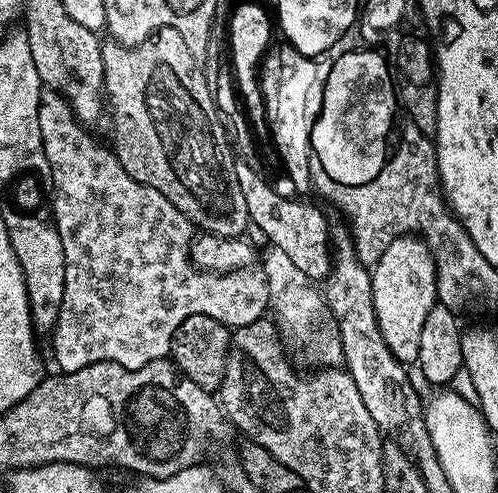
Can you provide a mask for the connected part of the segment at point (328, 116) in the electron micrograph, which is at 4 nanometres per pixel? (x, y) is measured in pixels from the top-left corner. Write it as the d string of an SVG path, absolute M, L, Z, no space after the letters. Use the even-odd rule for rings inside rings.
M354 48L332 62L334 64L328 72L322 92L318 120L311 125L310 133L311 151L323 170L322 174L336 183L350 186L365 185L381 173L390 150L388 136L394 114L398 112L398 101L387 57L376 50L361 49Z

